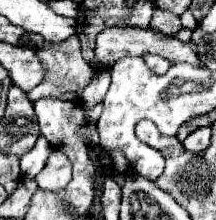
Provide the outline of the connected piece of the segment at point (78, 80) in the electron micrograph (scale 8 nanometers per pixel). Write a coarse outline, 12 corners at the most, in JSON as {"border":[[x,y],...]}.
{"border":[[77,35],[65,49],[37,49],[47,67],[31,101],[77,101],[95,77]]}

